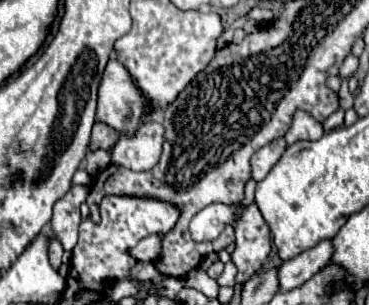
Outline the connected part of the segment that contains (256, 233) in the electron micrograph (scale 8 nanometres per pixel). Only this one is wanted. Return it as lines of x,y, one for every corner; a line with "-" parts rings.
211,203
205,209
201,209
189,223
189,231
191,237
197,242
205,242
216,237
216,229
223,229
231,225
235,229
235,251
231,254
231,261
237,267
237,277
235,283
243,283
247,281
253,273
257,273
265,259
271,253
271,233
269,229
265,229
265,219
261,215
261,211
255,205
225,205
225,203

